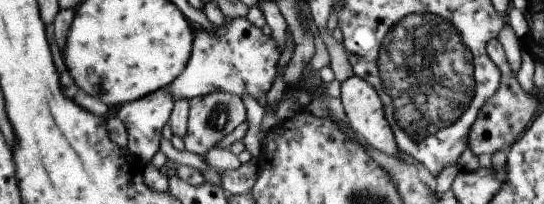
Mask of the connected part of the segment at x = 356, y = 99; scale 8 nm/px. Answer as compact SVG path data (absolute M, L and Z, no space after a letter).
M355 75L345 79L340 84L339 98L347 118L346 125L351 128L359 140L362 140L371 149L378 150L384 155L390 157L402 155L394 141L392 130L386 121L384 106L379 100L379 95L368 82L365 82L365 79L356 77Z

